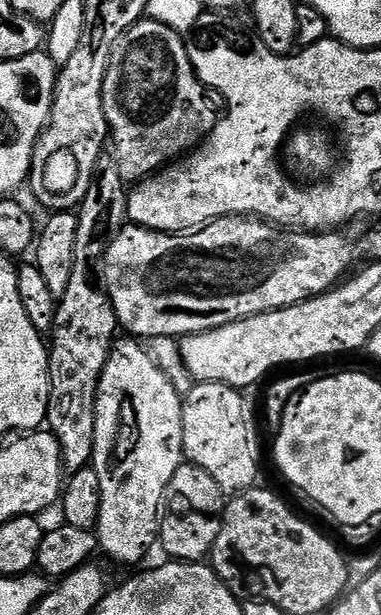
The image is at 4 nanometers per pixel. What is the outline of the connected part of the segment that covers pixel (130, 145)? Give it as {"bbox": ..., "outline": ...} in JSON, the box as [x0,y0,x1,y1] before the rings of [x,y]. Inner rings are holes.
{"bbox":[103,20,221,182],"outline":[[[138,20],[115,43],[103,83],[103,105],[109,129],[109,140],[115,150],[113,157],[126,182],[138,182],[196,149],[221,121],[221,100],[207,85],[202,84],[187,53],[187,41],[177,31],[161,22]]]}

